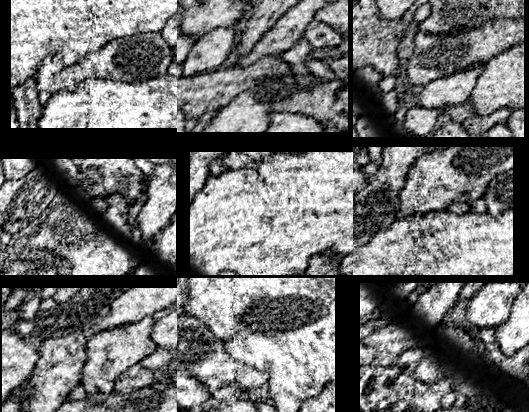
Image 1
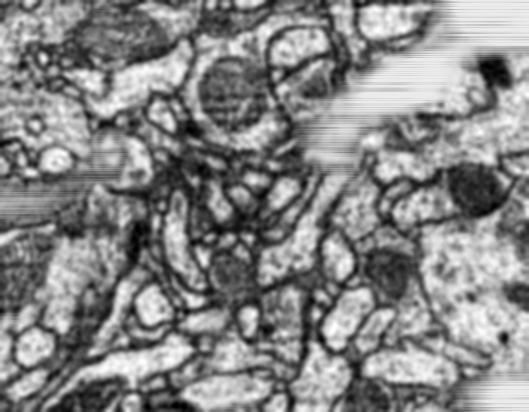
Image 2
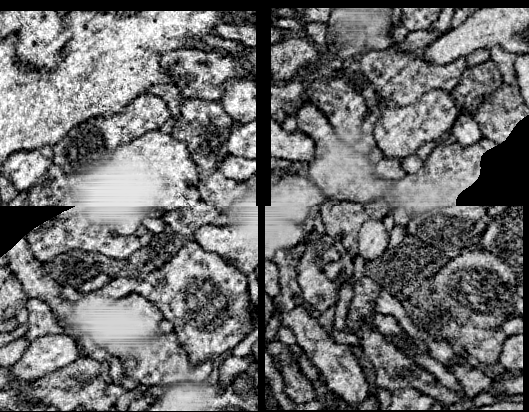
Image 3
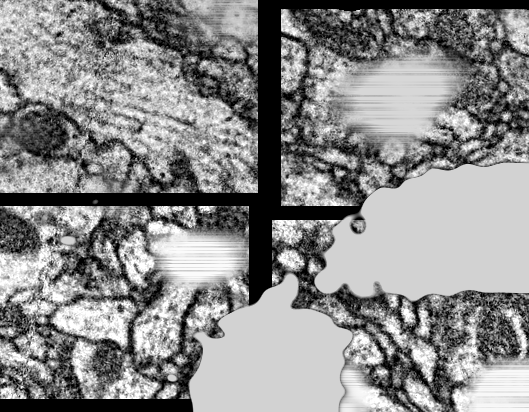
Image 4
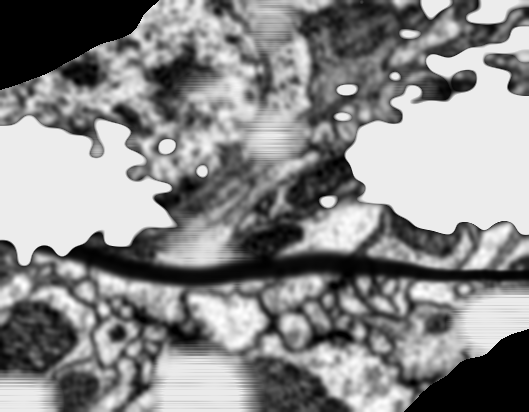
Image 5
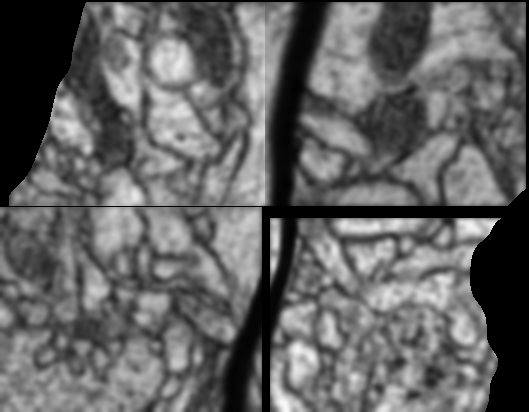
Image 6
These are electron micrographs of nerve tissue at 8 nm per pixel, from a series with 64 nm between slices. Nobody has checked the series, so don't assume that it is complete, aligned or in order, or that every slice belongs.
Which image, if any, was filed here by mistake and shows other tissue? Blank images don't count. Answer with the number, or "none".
5

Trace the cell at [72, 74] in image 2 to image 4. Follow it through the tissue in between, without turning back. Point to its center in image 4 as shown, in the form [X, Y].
[465, 126]

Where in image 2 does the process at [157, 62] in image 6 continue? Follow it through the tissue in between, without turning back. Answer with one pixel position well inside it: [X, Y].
[383, 22]

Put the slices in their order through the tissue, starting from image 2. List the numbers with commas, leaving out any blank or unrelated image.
2, 3, 4, 1, 6

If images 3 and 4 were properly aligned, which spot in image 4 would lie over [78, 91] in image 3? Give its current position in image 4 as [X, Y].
[91, 93]

